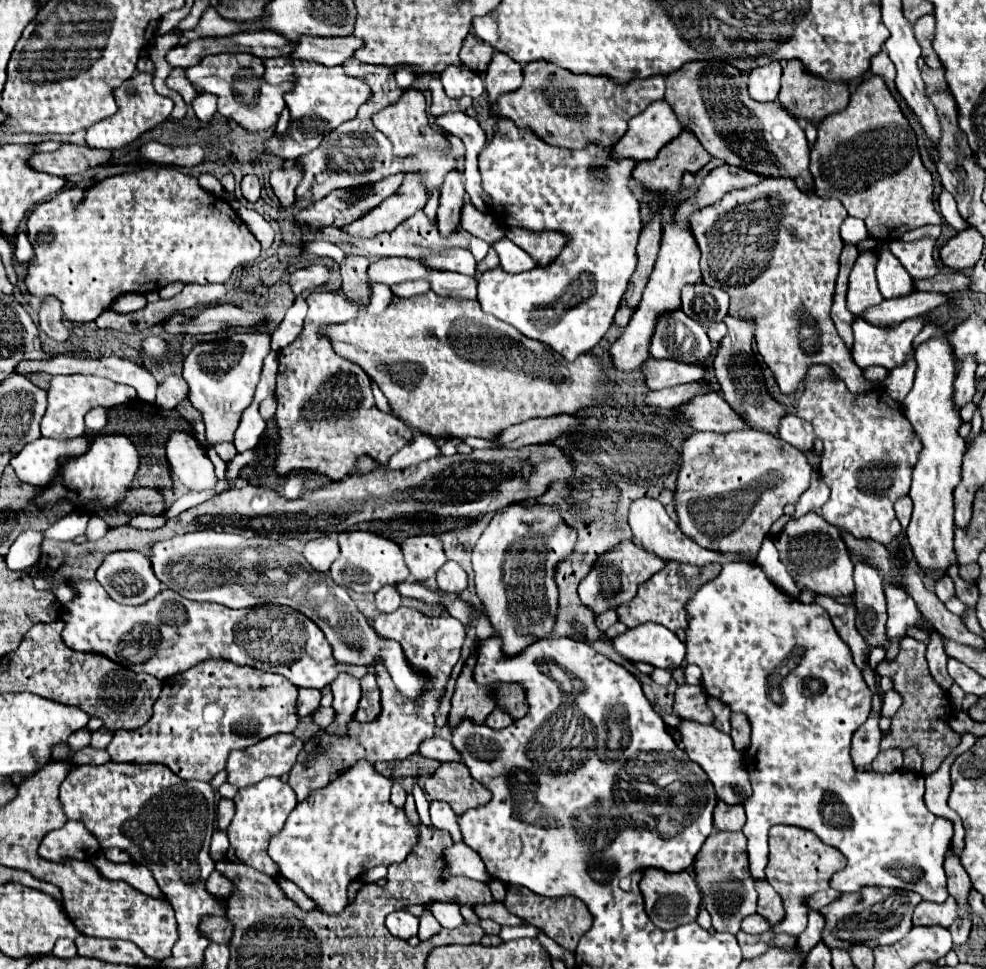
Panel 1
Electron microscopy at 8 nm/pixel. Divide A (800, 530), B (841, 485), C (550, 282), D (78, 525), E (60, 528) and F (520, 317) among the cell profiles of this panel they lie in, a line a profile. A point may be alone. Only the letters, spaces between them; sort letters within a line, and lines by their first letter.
A
B
C F
D E

